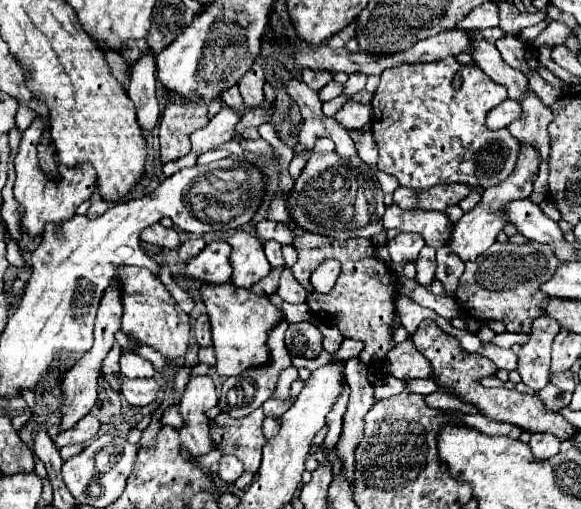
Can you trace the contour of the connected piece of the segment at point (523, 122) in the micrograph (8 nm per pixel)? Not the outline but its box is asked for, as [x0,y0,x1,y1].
[508,92,550,162]

